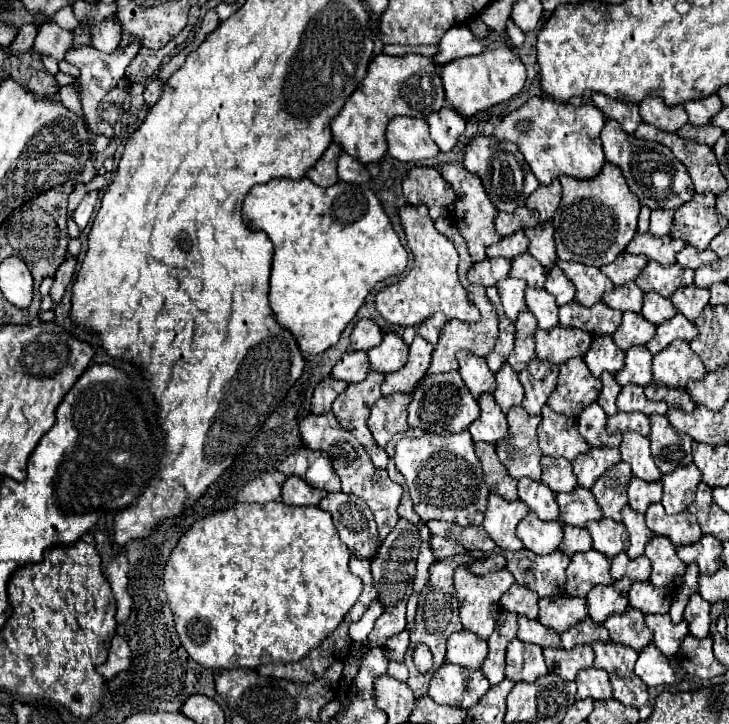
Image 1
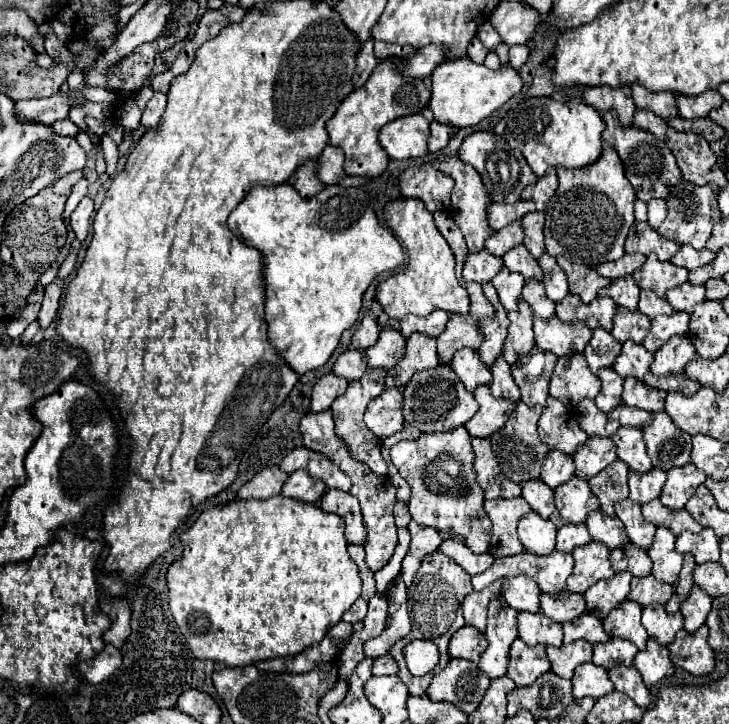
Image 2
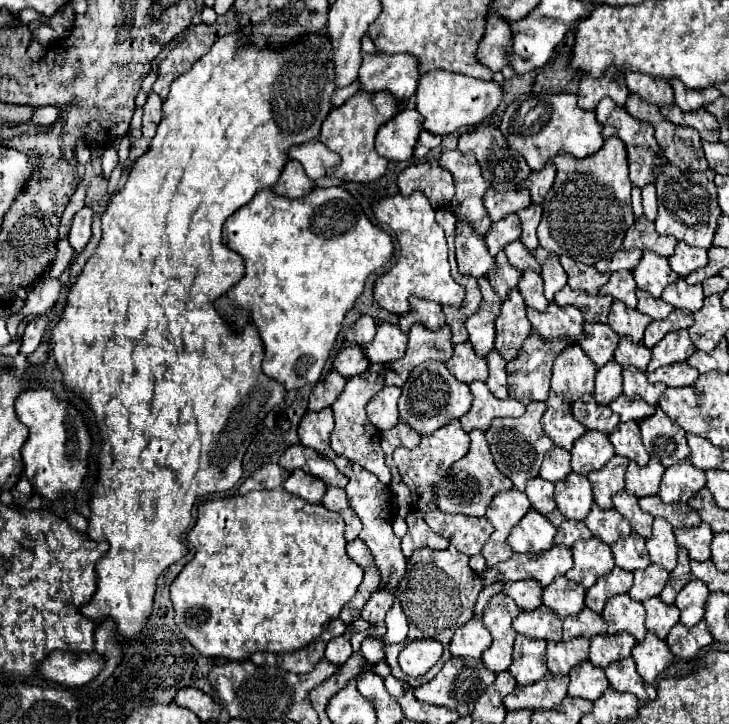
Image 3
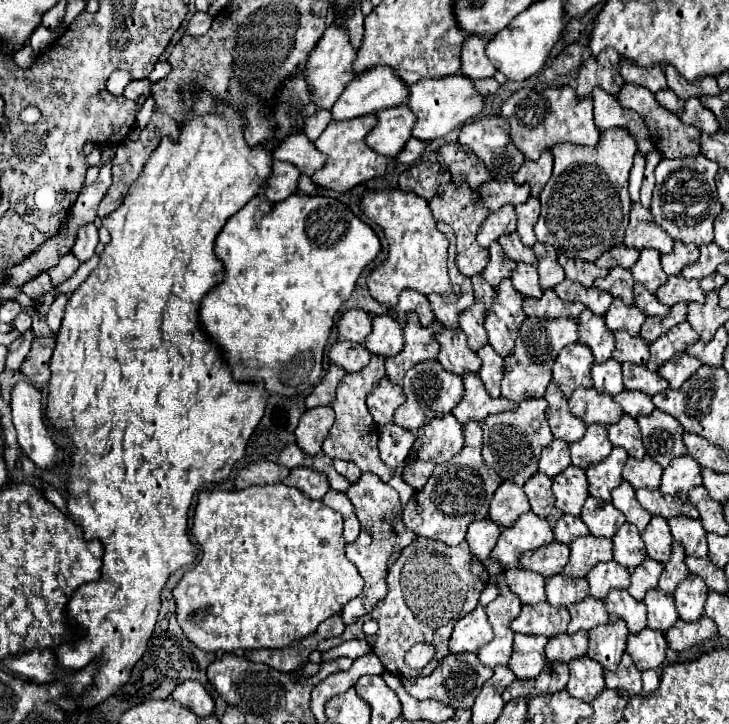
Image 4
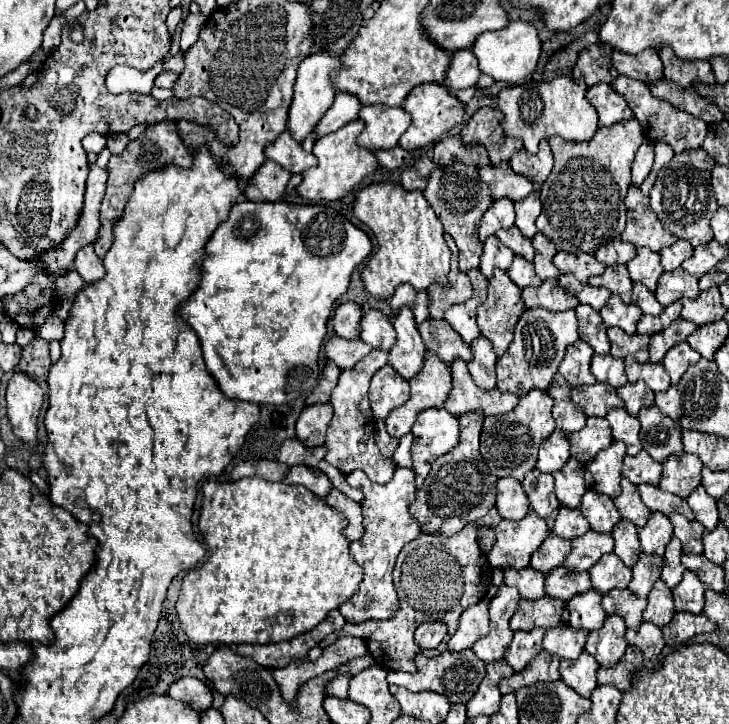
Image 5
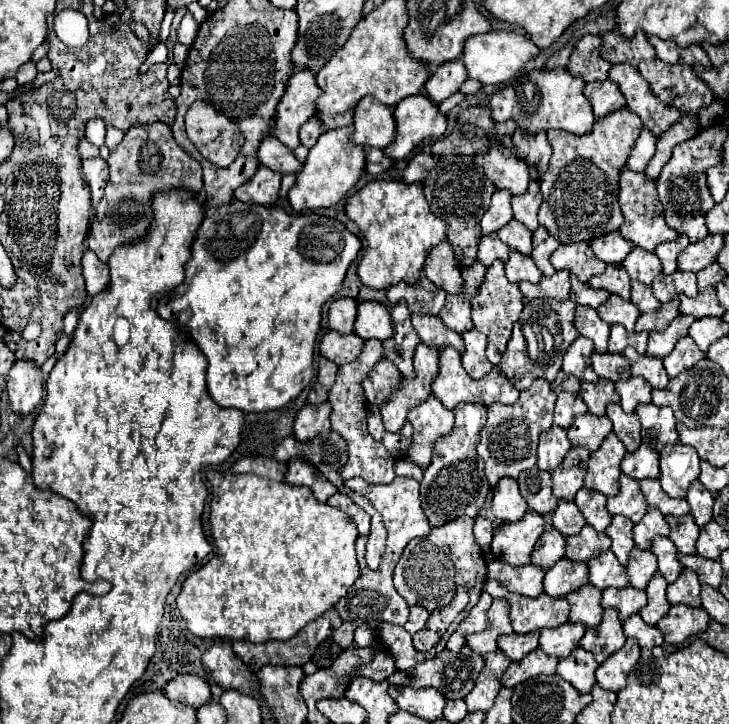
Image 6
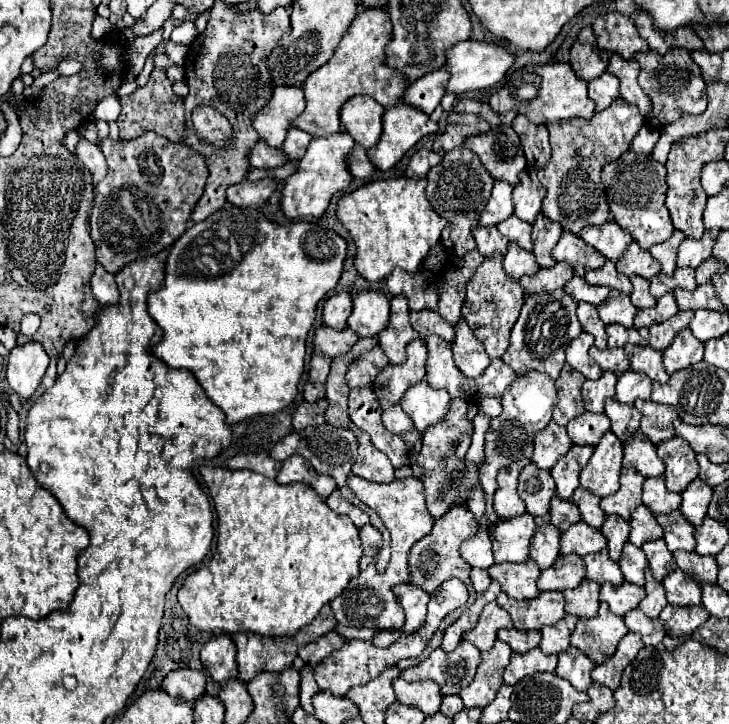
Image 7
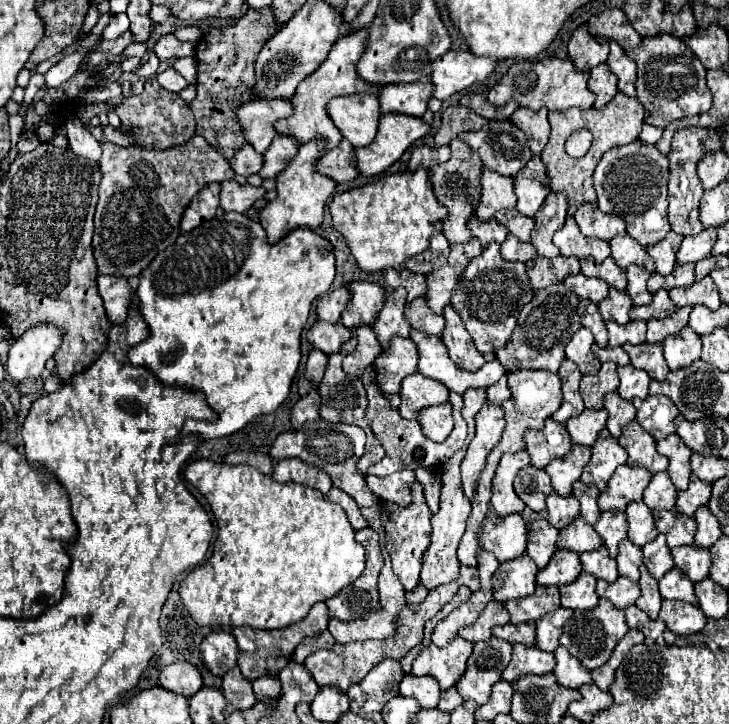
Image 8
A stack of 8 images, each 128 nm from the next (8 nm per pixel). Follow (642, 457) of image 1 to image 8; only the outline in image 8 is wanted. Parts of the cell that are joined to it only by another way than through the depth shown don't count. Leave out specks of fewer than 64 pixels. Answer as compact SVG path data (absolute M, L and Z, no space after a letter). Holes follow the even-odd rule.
M610 392L608 396L604 396L604 408L608 410L608 432L618 438L622 426L626 426L628 422L632 422L632 418L636 418L636 408L632 406L632 402L624 400L618 396L618 392Z

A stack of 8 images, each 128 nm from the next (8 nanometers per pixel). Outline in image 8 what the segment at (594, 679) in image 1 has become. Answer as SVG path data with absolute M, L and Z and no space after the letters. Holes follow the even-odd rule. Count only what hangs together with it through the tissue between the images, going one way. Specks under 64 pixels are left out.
M564 646L556 648L554 658L556 658L554 676L556 676L558 684L562 684L566 688L580 688L580 686L592 682L590 670L584 668L574 656L570 656L570 652Z

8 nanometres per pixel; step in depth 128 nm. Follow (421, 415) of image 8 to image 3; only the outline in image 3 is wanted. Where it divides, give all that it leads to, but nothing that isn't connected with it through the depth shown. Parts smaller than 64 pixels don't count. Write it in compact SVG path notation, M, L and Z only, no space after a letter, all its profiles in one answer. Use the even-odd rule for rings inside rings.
M472 430L472 432L468 432L468 436L472 440L470 450L464 458L460 458L458 462L454 462L450 466L448 476L444 480L440 480L440 484L436 486L436 504L446 514L464 514L464 516L482 518L484 510L492 502L494 494L500 490L512 488L512 482L502 472L498 472L498 468L494 466L484 432ZM410 510L408 516L406 516L406 524L408 524L408 532L404 534L402 538L402 552L404 556L408 558L416 548L422 548L422 546L430 546L430 548L436 548L436 550L444 550L450 546L450 542L432 532L424 520L424 516L418 512L418 510Z

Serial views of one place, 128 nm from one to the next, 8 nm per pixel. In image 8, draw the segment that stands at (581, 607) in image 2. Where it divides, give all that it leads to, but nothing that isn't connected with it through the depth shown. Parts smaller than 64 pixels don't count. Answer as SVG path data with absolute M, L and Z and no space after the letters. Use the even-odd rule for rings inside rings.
M556 550L546 568L536 574L536 582L540 586L562 586L574 582L582 572L580 556L570 550Z

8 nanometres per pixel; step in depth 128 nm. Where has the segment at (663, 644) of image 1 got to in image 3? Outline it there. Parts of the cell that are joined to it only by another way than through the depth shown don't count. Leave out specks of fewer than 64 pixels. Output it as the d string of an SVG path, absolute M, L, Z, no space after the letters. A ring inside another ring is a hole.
M658 596L646 598L642 604L646 608L646 628L664 640L670 628L680 620L680 610L674 604L664 604Z

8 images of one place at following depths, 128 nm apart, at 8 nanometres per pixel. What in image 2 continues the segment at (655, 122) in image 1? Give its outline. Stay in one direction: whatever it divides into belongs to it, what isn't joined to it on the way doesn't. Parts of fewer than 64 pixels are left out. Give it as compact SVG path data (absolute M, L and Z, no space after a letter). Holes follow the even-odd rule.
M634 82L630 88L632 88L632 98L636 108L652 110L656 116L664 120L670 116L678 116L678 108L676 108L672 92L650 92L638 82Z

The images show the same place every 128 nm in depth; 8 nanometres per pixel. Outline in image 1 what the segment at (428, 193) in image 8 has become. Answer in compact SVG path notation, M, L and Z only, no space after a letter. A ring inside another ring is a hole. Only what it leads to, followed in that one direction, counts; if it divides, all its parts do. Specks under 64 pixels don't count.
M406 204L398 210L398 218L406 234L406 244L414 256L414 264L404 280L400 280L398 284L390 284L376 294L376 306L382 318L398 326L420 324L434 312L444 312L450 320L452 318L462 322L480 320L478 308L468 300L468 292L458 282L456 274L458 252L448 238L436 232L434 222L428 216L428 208L424 208L424 204L418 206Z

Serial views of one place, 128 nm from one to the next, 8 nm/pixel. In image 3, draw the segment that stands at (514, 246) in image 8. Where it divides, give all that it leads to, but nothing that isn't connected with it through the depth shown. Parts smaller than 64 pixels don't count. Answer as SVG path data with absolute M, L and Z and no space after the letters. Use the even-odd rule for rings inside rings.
M532 270L522 272L522 278L518 280L518 292L522 294L528 306L540 312L548 306L548 300L544 298L544 292L542 292L542 278L538 272L532 272Z

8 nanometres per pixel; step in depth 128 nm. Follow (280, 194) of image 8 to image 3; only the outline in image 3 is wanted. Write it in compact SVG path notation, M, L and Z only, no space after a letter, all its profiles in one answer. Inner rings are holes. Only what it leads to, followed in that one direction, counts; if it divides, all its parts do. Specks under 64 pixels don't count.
M358 92L340 108L334 108L324 120L320 132L320 142L340 156L340 164L336 168L330 168L328 176L336 176L344 182L374 182L382 178L388 160L378 156L374 150L374 136L378 128L388 122L398 110L400 104L396 104L392 96L384 96L384 92L380 92L380 96L364 96L364 92Z

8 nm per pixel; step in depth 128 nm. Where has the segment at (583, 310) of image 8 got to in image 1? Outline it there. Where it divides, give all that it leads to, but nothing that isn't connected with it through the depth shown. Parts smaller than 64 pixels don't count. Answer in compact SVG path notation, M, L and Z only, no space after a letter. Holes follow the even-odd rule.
M600 334L594 336L584 362L588 364L592 376L600 376L604 370L608 372L618 372L624 366L624 352L614 344L612 336L608 334Z

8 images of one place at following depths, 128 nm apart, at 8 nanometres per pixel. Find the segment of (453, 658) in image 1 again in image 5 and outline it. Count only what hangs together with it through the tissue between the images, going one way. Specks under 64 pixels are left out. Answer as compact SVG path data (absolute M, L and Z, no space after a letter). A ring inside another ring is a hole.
M480 600L476 606L470 606L460 616L460 624L456 634L448 640L448 650L460 652L466 648L472 648L472 644L480 638L484 638L490 630L488 624L488 602Z

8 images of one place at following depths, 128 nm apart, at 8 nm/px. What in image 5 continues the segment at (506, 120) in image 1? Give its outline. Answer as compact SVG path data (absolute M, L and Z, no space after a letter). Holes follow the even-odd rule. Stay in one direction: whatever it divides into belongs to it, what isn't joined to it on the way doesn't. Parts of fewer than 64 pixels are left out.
M556 76L542 82L532 80L502 88L498 92L498 110L502 112L500 126L508 136L520 138L528 152L536 152L538 142L554 134L574 142L590 140L598 130L598 116L586 100L586 90L588 86L582 80L574 82L570 76Z

